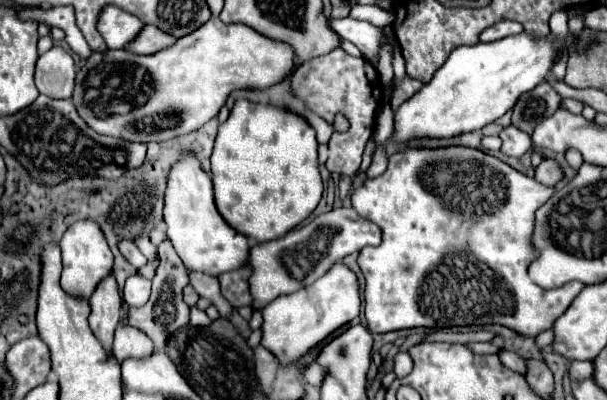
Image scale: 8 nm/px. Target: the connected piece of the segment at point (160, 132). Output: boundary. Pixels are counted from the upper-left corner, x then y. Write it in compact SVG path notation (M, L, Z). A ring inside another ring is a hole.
M219 17L207 21L197 31L177 39L173 47L167 47L155 55L137 55L131 51L107 51L93 53L87 63L77 71L73 103L79 115L101 135L121 137L127 141L167 141L177 135L191 133L203 127L209 119L217 117L231 91L237 89L263 89L271 83L281 83L297 69L295 51L287 43L277 43L251 31L247 25L225 25Z

